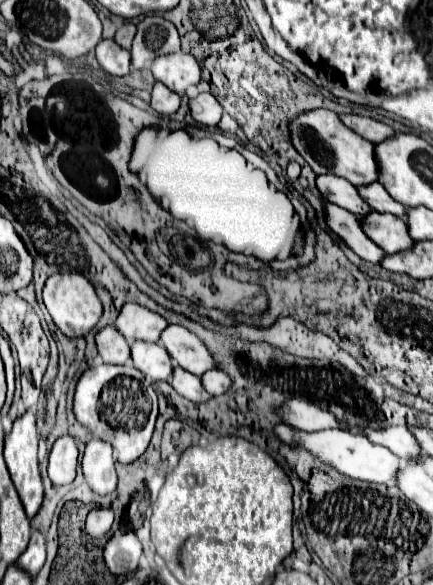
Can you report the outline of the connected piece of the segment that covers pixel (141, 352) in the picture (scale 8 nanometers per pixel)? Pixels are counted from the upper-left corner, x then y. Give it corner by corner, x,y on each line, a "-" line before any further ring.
133,342
131,344
131,358
137,370
153,380
167,382
173,374
173,364
169,352
161,344
149,342

